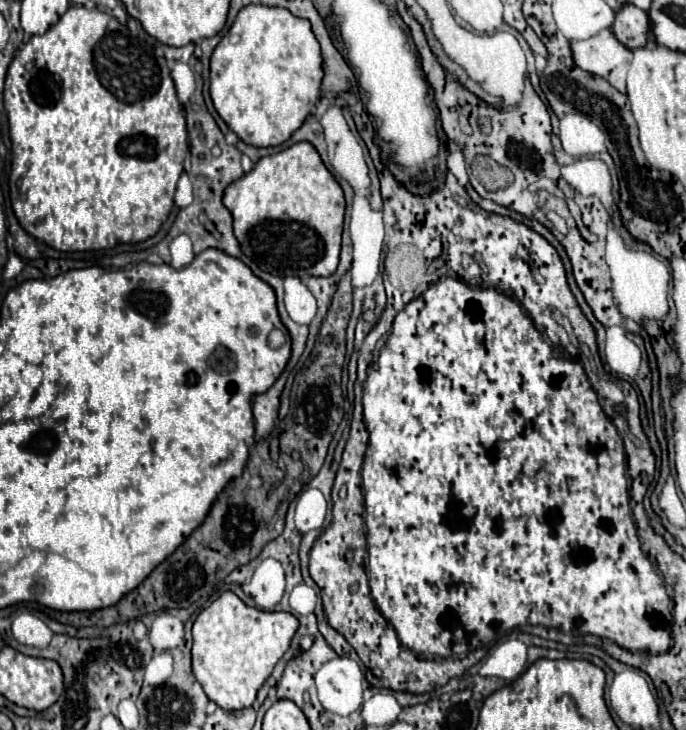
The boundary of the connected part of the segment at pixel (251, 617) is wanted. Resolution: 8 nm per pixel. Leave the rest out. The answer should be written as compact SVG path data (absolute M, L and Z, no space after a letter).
M224 592L198 614L192 626L192 670L206 696L230 712L252 706L260 686L288 650L296 628L294 614L262 612L246 606L234 592Z

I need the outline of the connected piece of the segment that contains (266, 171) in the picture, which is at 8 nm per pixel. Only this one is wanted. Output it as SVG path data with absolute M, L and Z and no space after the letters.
M296 142L278 154L260 158L248 174L224 190L222 202L234 218L234 236L242 252L254 260L260 270L274 276L310 274L324 278L336 272L344 224L344 192L310 142Z

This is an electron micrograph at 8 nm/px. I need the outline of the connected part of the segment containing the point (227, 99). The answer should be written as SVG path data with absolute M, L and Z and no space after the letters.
M252 4L240 10L228 34L216 46L210 58L210 96L216 112L238 138L250 146L280 146L286 142L312 112L320 98L322 54L308 22L296 18L286 8L270 8Z

